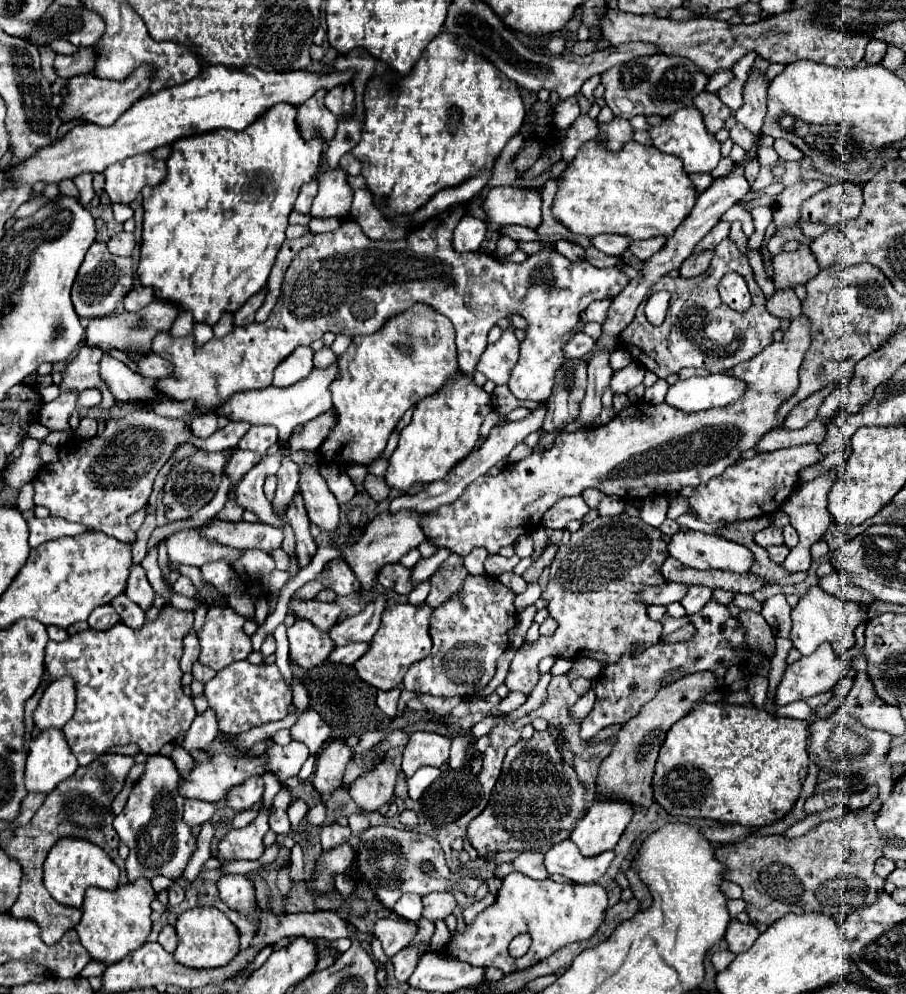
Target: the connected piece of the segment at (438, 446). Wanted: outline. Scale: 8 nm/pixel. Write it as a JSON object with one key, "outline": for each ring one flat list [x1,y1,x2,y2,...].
{"outline":[[457,373,441,391,425,397,415,407,411,423,401,431,401,439,385,473,391,489,409,493,415,483,427,485,443,479,459,461,463,461,479,439,479,427,487,413,493,411,491,395,473,383,473,379]]}

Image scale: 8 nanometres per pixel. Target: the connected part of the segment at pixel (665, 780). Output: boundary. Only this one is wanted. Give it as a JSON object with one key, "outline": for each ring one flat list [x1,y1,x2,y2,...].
{"outline":[[701,703,697,705,695,711,687,713,681,717,667,733,665,743,659,751,657,767,655,767,655,777,653,777,653,791,655,791,655,801,673,817,695,817,695,819,713,819,721,823,739,823,745,827,763,827,771,825,779,819,783,819,793,805,797,803,801,795,801,787,807,777,807,767,809,767,809,755,807,755,807,723,799,719,787,719,787,717,773,717,765,709,757,709,753,705,719,705,719,703]]}

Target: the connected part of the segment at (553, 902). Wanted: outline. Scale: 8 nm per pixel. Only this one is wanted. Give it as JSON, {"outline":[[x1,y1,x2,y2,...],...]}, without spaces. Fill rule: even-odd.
{"outline":[[515,871,503,879,497,901,491,907,481,911,471,925,465,925,463,933,459,933,457,929,451,931,449,941,443,945,443,953,451,959,459,959,475,967,495,967,501,969,505,975,515,973,547,959,557,949,569,943,591,939,605,919,607,905,607,891,597,883,567,885,555,883,551,879,533,881,527,875],[521,933,531,935,533,943,525,957,513,959,507,947,511,939]]}

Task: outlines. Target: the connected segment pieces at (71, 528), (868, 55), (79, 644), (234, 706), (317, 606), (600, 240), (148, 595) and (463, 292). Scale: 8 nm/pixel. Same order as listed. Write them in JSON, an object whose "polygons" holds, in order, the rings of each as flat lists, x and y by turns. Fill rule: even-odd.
{"polygons":[[[45,517,45,519,29,519,29,545,35,549,41,543,53,541,53,539,61,539,61,537,75,537,87,531,95,531,91,527,83,527,79,523,67,523,63,519,55,519,55,517]],[[871,41,867,44,864,59,868,64,877,65,883,61,887,53,887,43,881,43,881,41]],[[167,605,163,607,163,613,157,621,145,623,139,631,133,631,131,627,117,623,115,627,111,627,111,631,87,629,77,635,71,635,61,643,47,643,45,671,51,675,53,681,69,675,75,679,77,685,77,709,73,719,63,727,63,733,81,767,91,765,97,757,105,755,115,745,137,743,143,753,155,755,163,745,171,743,179,733,189,729,197,711,193,707,193,699,183,693,183,671,179,669,179,659,183,655,183,637,191,627,193,613,179,611]],[[249,661,231,663,231,667,219,671,209,683,205,683,205,695,209,707,217,711,219,729,229,735,239,735,269,721,282,720,287,716,287,707,291,703,291,689,281,677,277,665,257,667]],[[293,599,289,601,287,613,293,613,295,619,307,619,311,623,315,623,315,627,319,627,319,631,329,631,339,615,341,615,341,607,333,601,333,603,325,603,325,601,317,601,317,599,309,599,309,601,299,601]],[[595,235,591,239,591,245,607,255,621,255,629,247,631,239,623,235]],[[133,565,131,567,131,575,129,575,129,585,127,585,127,591,125,595,137,603,145,613,147,609,153,607,153,599,155,599,155,591,151,589,147,577,145,577,145,571,141,565]],[[455,205,453,213,441,215,441,219,431,219,423,227,409,231,409,239,405,241,373,241,363,235,357,221,349,219,343,221,339,229,331,233,315,235,313,241,305,247,305,259,303,261,291,261,285,281,281,287,281,297,271,313,271,317,265,323,251,323,249,327,235,327,229,335,223,339,211,339,203,347,193,345,193,337,173,339,169,333,159,333,153,339,153,351,167,361,173,361,175,371,173,377,159,379,159,391,163,395,171,395,173,399,197,399,199,411,209,411,213,407,219,407,223,401,227,401,233,393,249,391,249,389,263,389,269,387,273,381,275,367,289,357,299,345,311,345,315,339,321,339,323,333,343,333,349,337,355,335,369,335,379,331,391,317,401,315,409,309,409,305,425,303,433,307,437,313,449,317,449,321,455,327,455,343,457,343,457,359,459,369,467,375,475,371,473,365,477,365,479,355,487,347,487,333,489,329,501,319,511,317,513,313,519,313,531,323,531,329,527,329,527,337,521,343,519,361,511,372,508,387,517,399,531,399,531,401,547,401,551,397,551,387,555,381,555,371,565,363,563,347,571,339,569,333,575,331,579,325,579,313,585,311,593,301,599,299,613,299,623,291,623,287,629,283,627,275,619,267,607,267,599,269,591,265,589,261,575,261,571,263,567,257,563,257,557,251,541,251,535,255,529,255,523,263,501,263,501,279,491,271,491,263,495,263,493,255,487,253,457,253,451,245,453,229,459,223,461,215,465,213,465,205],[451,267,455,267,455,279,447,279,451,275],[469,287,483,287,483,307,471,309,467,303]]]}

